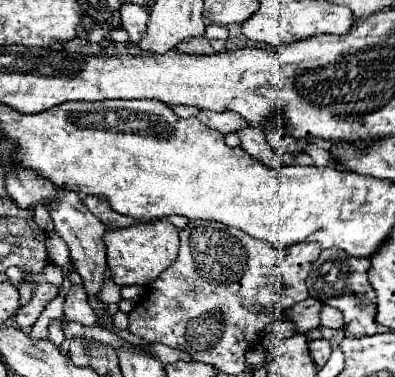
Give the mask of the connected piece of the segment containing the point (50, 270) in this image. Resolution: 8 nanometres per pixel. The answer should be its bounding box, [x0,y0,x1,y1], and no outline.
[24,264,64,287]

